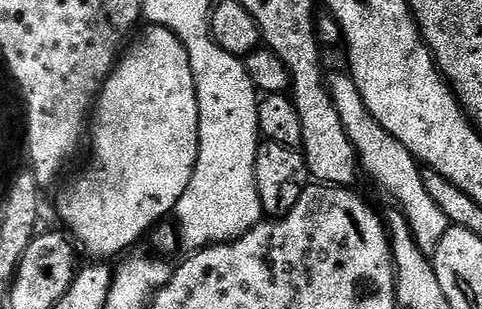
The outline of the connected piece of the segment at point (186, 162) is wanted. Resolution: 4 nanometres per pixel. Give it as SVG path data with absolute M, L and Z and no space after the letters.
M149 25L147 29L148 31L136 43L133 41L123 51L122 57L112 67L112 73L108 75L108 79L106 79L104 86L100 89L100 96L94 103L94 113L90 118L92 167L89 170L82 171L80 178L74 179L56 198L56 210L60 213L61 220L68 225L66 227L67 233L75 239L79 249L83 253L85 250L92 257L89 259L92 260L112 260L108 258L122 253L123 250L130 249L144 233L147 235L153 227L163 223L167 219L164 217L167 214L169 217L175 211L182 192L186 192L186 184L190 184L190 176L194 172L194 164L198 156L198 96L196 95L196 85L194 84L194 72L190 72L190 56L186 52L182 40L178 40L178 36L174 36L174 32L170 32L164 26Z

